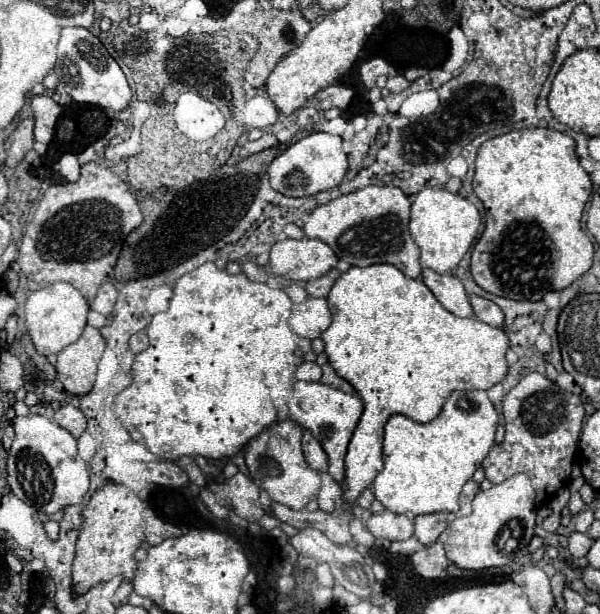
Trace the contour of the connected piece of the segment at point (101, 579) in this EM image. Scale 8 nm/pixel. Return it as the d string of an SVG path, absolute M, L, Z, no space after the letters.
M106 482L100 486L90 502L82 510L82 528L78 532L76 558L74 558L74 592L88 592L90 588L110 582L112 578L122 578L132 582L136 572L134 554L144 544L144 500L134 494L128 486L118 482Z

